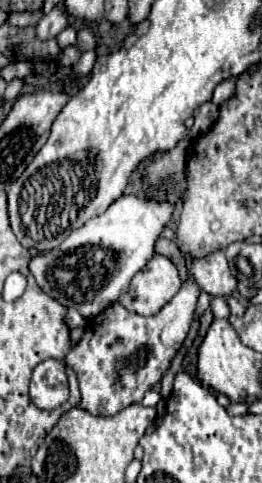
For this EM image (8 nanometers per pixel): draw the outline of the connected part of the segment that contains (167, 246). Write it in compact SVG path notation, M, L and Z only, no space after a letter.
M162 236L162 238L156 242L156 254L162 254L162 256L170 258L170 260L174 262L174 266L178 268L180 278L182 278L182 280L188 278L188 270L186 270L186 264L184 264L184 256L182 256L182 252L178 250L178 244L176 244L176 242L172 242L172 240L168 240L168 238Z

